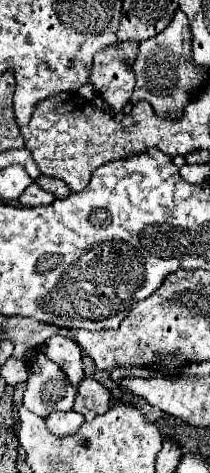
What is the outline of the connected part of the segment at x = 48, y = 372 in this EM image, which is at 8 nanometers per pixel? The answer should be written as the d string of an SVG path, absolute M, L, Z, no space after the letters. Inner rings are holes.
M31 352L35 362L29 370L23 406L33 414L47 418L53 412L73 410L77 390L65 380L65 374L47 356Z

